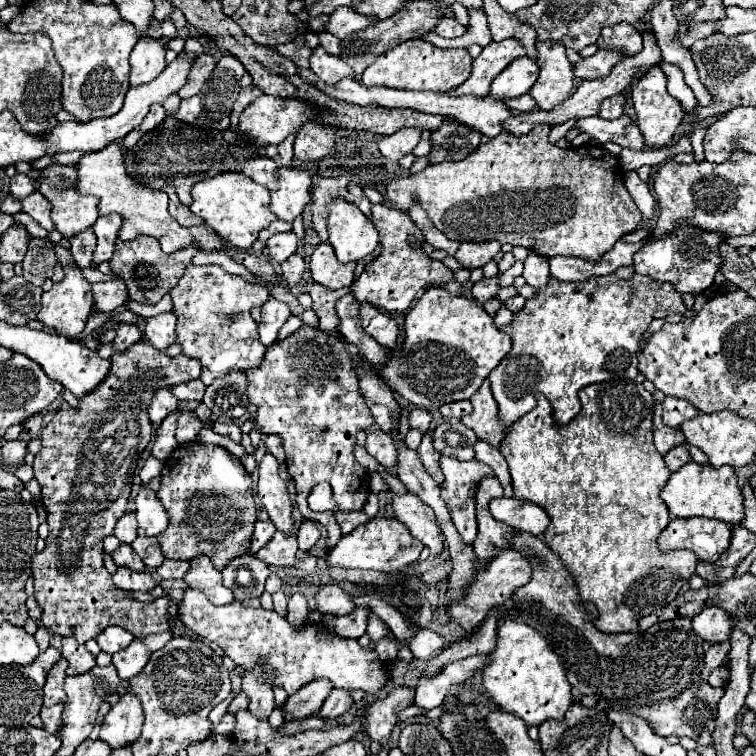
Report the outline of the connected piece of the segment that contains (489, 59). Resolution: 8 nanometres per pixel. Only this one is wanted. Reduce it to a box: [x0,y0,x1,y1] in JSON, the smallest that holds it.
[452,40,526,96]

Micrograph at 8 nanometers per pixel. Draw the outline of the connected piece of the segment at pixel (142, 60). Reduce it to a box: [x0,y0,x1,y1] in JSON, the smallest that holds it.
[130,38,166,86]

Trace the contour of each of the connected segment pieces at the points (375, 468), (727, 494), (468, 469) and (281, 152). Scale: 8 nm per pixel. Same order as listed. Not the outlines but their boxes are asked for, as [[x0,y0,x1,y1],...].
[[354,446,388,476],[660,462,744,524],[440,458,494,544],[274,134,296,166]]

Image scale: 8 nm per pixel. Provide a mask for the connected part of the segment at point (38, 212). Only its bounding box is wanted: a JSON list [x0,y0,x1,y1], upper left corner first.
[22,192,54,232]

